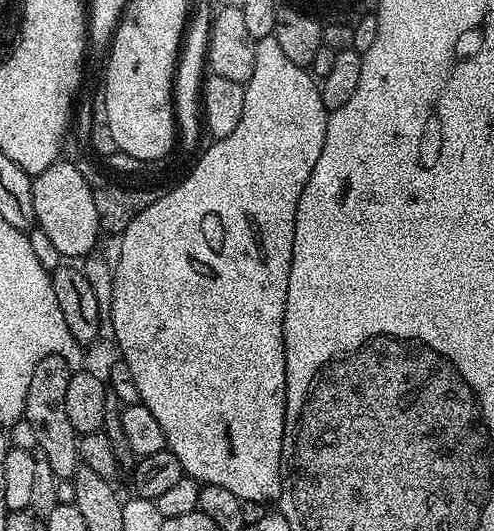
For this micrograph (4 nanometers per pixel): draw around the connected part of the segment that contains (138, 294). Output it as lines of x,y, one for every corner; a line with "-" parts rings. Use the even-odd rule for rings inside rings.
273,35
257,38
254,47
252,79
245,84
244,115
232,135
217,138
202,153
202,158
194,165
194,170
175,189
166,189
162,197
145,207
120,234
118,262
113,262
114,286
112,287
112,311
109,321
114,328
113,344
118,344
121,360
126,362
128,371
136,383
136,391
141,405
148,407
160,423
160,431
166,436
166,448
180,459
182,472
202,485
228,487
232,495
241,501
277,502
282,496
282,440
286,426
286,348
284,347
284,311
288,299
288,275
292,263
294,228
300,203
300,191
324,151
326,138
326,118
328,110
322,102
319,82
303,66
292,63
288,55
276,43

